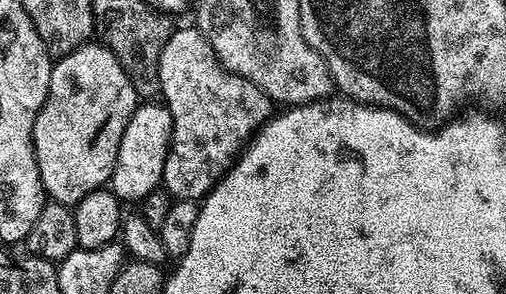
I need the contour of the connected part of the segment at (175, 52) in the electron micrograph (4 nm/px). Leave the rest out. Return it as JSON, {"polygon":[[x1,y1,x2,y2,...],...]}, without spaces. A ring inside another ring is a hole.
{"polygon":[[196,28,174,29,159,56,160,97,168,106,173,121,173,138,161,177,164,189,174,200,197,202,213,189,213,185,228,172,235,159,245,149,253,135,269,121,275,106,271,99,251,80,232,74,221,67,211,44]]}

